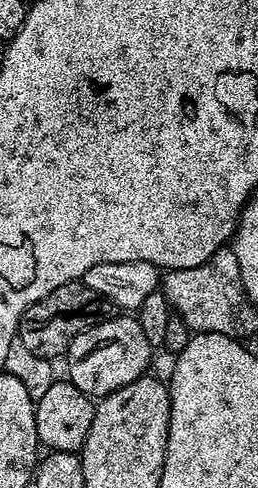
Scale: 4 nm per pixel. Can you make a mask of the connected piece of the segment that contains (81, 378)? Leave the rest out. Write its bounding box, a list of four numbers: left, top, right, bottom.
[65,316,153,399]

